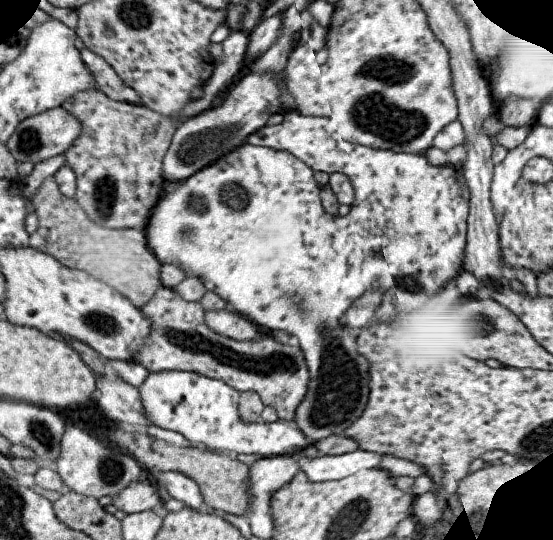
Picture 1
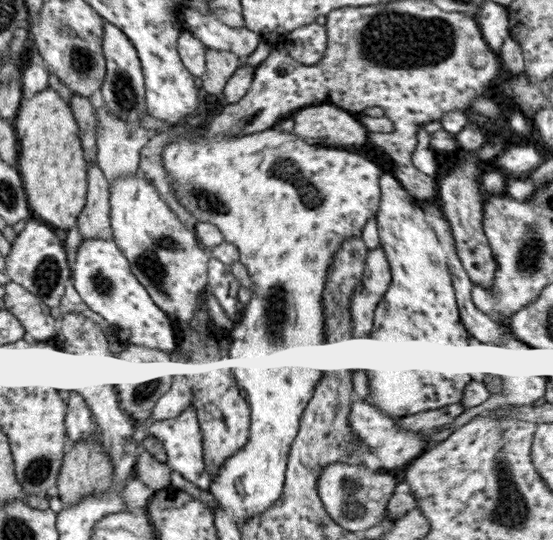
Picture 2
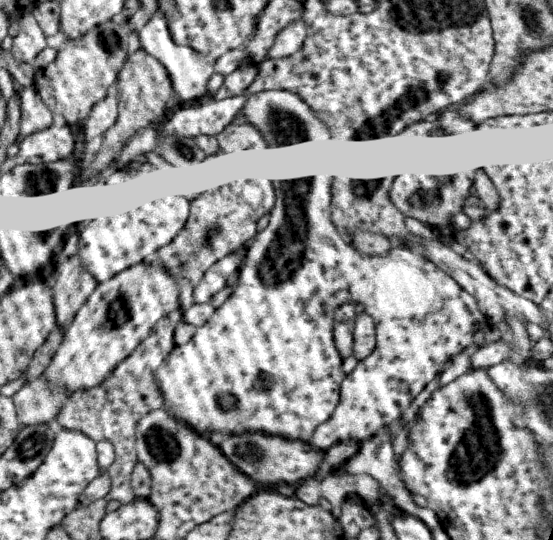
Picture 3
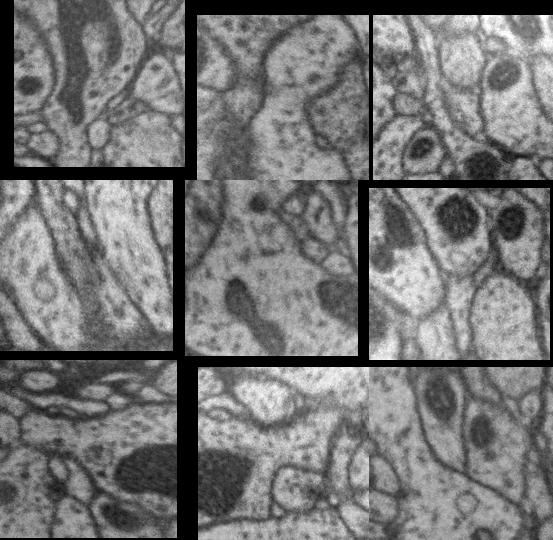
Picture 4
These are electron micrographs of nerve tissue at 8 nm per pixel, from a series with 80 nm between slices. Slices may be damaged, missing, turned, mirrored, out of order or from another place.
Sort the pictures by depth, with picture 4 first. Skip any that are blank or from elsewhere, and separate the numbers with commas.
4, 2, 3, 1

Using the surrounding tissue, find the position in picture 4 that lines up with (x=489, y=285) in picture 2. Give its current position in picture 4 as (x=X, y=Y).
(x=59, y=224)

